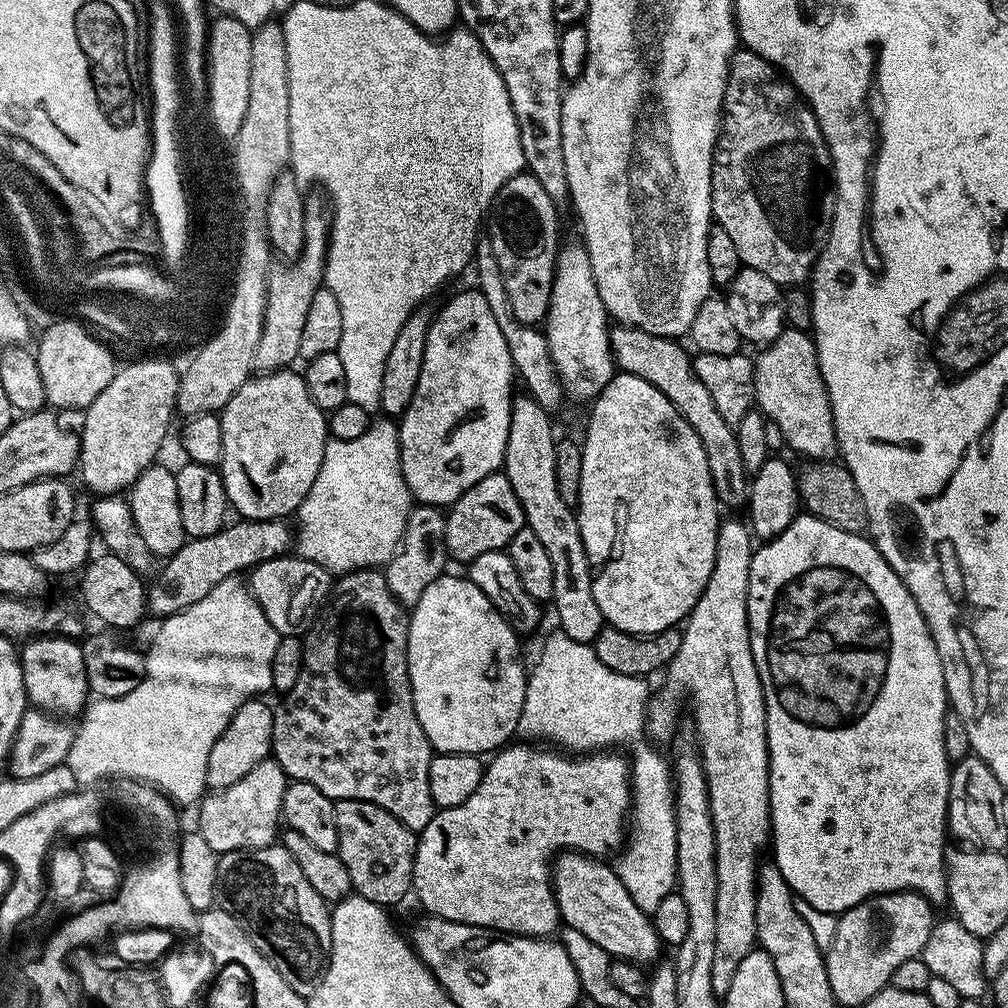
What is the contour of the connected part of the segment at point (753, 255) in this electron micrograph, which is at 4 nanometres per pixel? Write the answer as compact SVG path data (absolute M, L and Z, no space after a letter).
M737 50L732 54L732 63L728 66L728 85L724 91L724 111L720 121L720 135L716 137L716 152L712 156L712 219L726 234L730 234L734 247L740 255L741 265L753 268L766 278L781 286L800 286L811 277L812 267L820 257L820 252L828 242L832 229L832 216L836 213L836 190L832 179L832 159L824 141L822 130L816 116L812 113L803 96L797 92L792 81L785 78L780 69L766 62L758 54L747 50Z

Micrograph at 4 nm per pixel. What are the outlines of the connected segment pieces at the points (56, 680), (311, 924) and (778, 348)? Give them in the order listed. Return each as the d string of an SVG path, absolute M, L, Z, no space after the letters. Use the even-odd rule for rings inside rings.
M38 636L29 639L19 649L18 655L22 666L22 682L31 707L57 718L72 718L72 715L75 717L83 713L89 703L90 693L82 650L75 639L66 636Z
M283 846L226 852L216 862L215 903L236 920L244 937L278 970L282 982L305 998L311 996L328 963L330 908L306 882L300 867Z
M785 327L774 342L763 345L759 352L760 357L757 355L754 360L755 407L798 455L808 456L804 458L812 462L831 461L838 452L836 427L815 339L802 330Z

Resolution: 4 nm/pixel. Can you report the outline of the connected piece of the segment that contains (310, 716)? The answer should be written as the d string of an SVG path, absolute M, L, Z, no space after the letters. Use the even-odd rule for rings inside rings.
M359 568L356 572L345 572L335 581L330 593L331 600L321 607L310 627L303 633L304 665L298 674L298 680L289 692L283 693L280 705L275 705L272 713L272 750L271 759L282 766L289 781L301 780L314 790L322 790L326 798L337 800L361 800L370 802L398 818L414 833L419 833L430 822L432 815L437 812L437 806L430 794L430 762L434 755L432 743L426 738L422 726L418 722L418 714L414 714L414 702L408 677L408 616L403 604L400 604L390 594L388 584L384 580L383 571L374 568Z

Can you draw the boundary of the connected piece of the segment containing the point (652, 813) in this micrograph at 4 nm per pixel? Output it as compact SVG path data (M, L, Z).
M553 630L545 638L540 657L533 668L531 665L527 677L522 718L516 727L525 741L547 742L559 746L568 754L612 750L617 747L615 744L628 744L632 751L630 835L626 847L619 853L620 861L615 861L614 867L620 881L630 892L630 898L634 898L642 911L651 914L658 910L658 902L674 891L678 881L674 782L665 753L663 756L656 749L659 747L646 738L649 681L642 676L618 674L610 670L610 666L602 666L592 644L574 642L574 638L559 630Z

